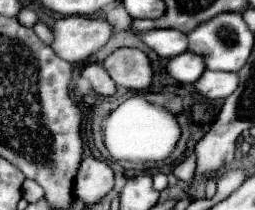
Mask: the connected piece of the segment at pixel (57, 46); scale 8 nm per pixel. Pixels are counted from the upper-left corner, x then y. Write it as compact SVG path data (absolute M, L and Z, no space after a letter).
M60 17L52 27L52 49L58 57L68 63L84 61L94 51L98 51L112 35L114 27L102 19L88 17Z

